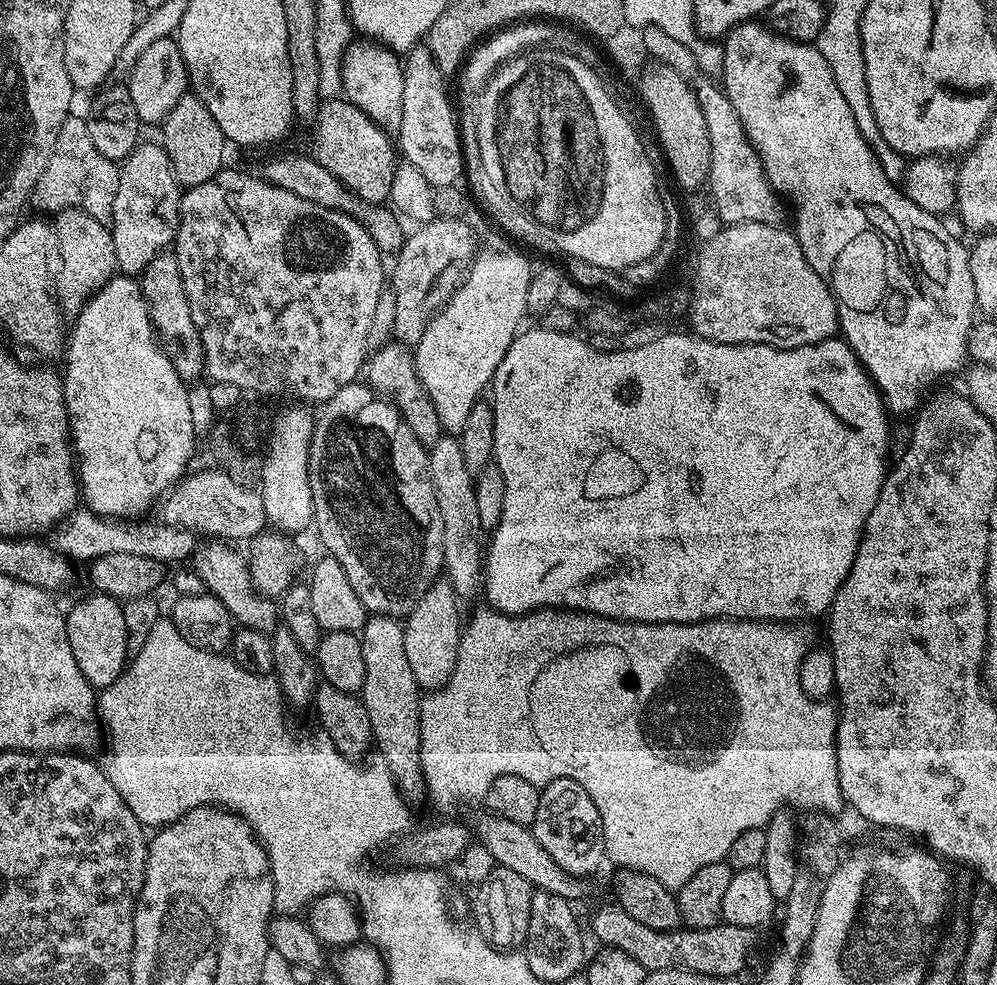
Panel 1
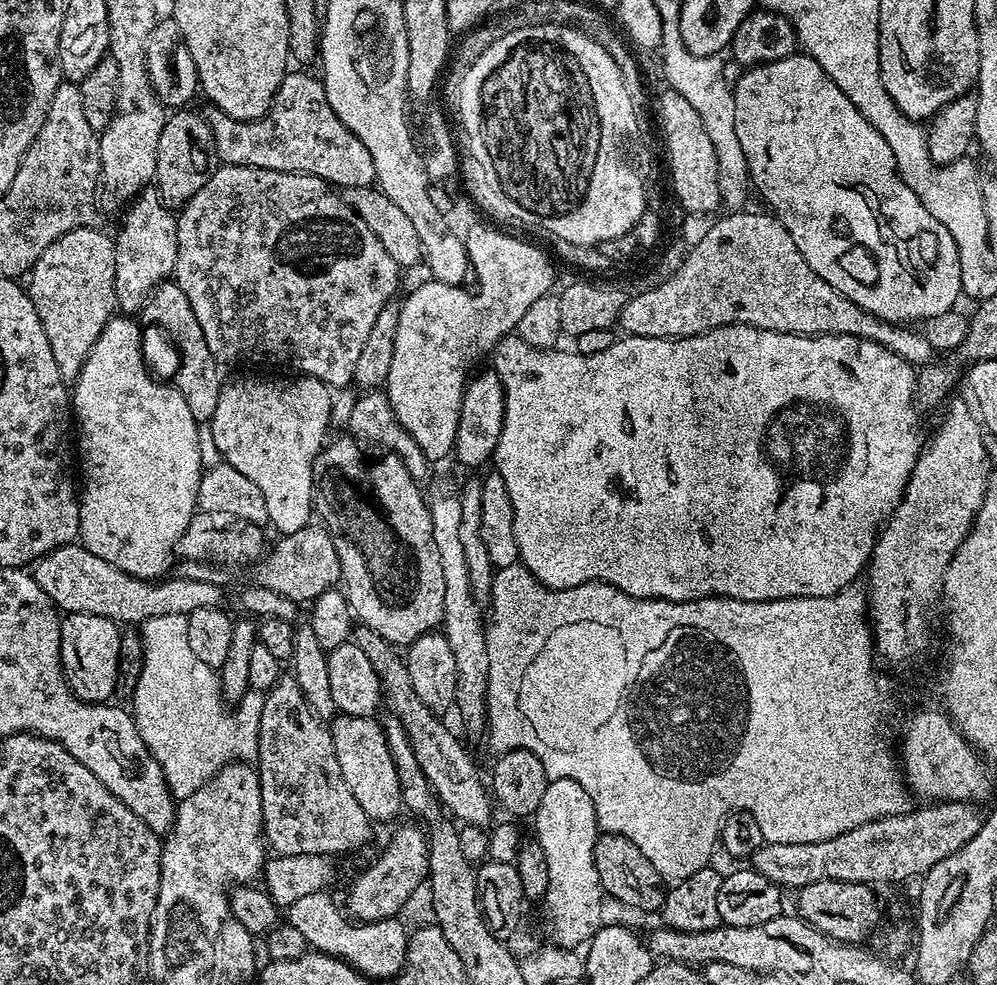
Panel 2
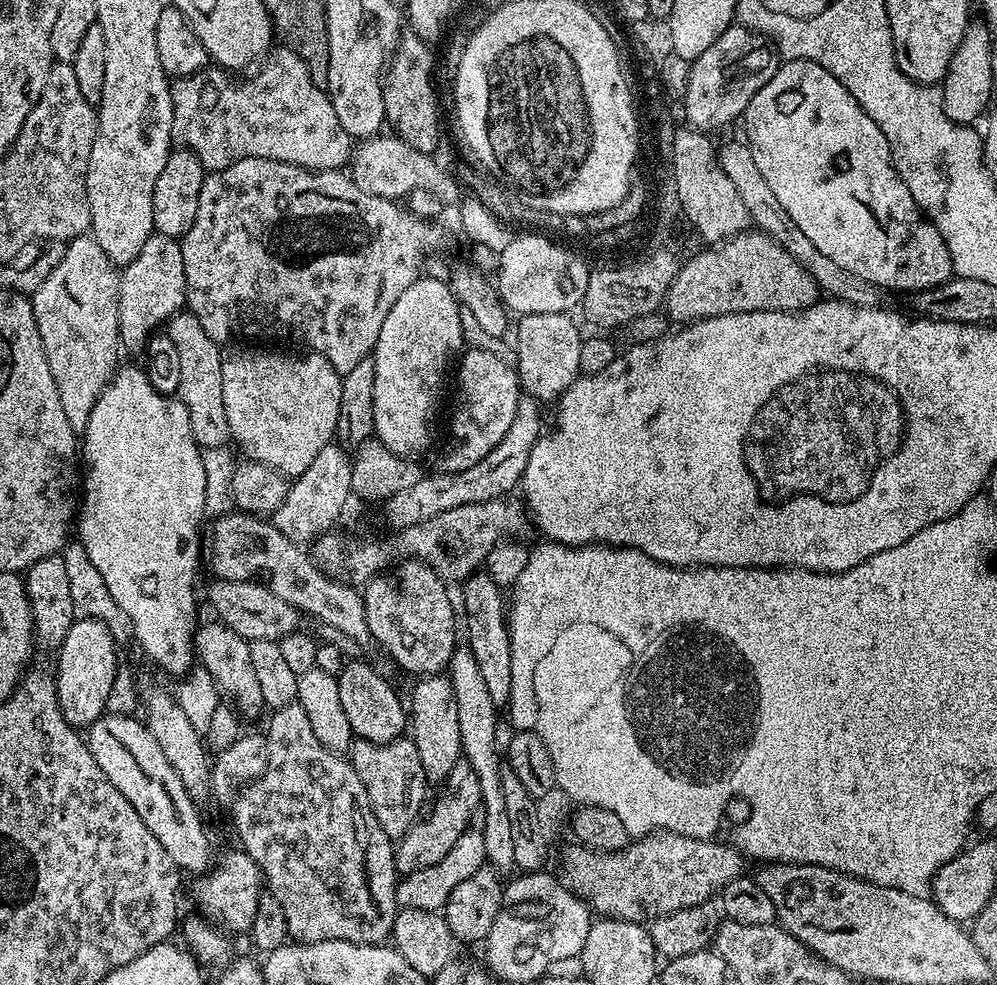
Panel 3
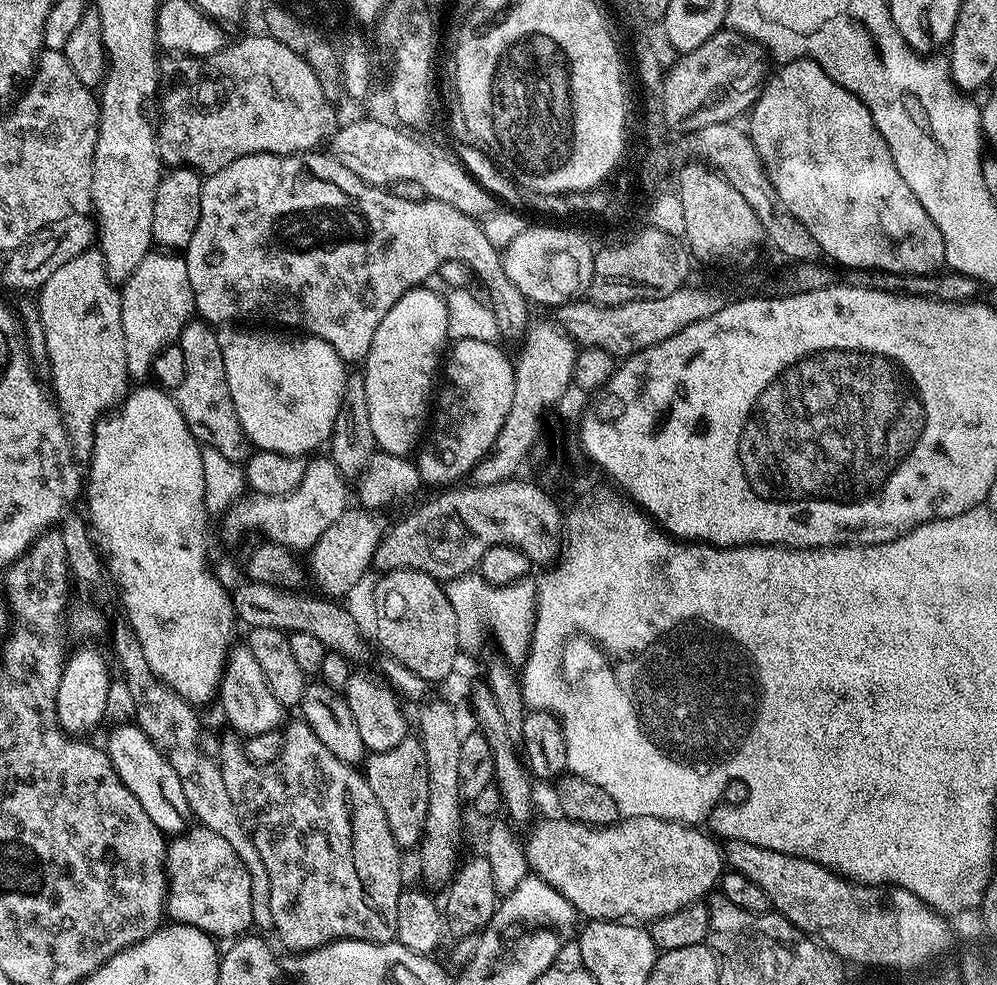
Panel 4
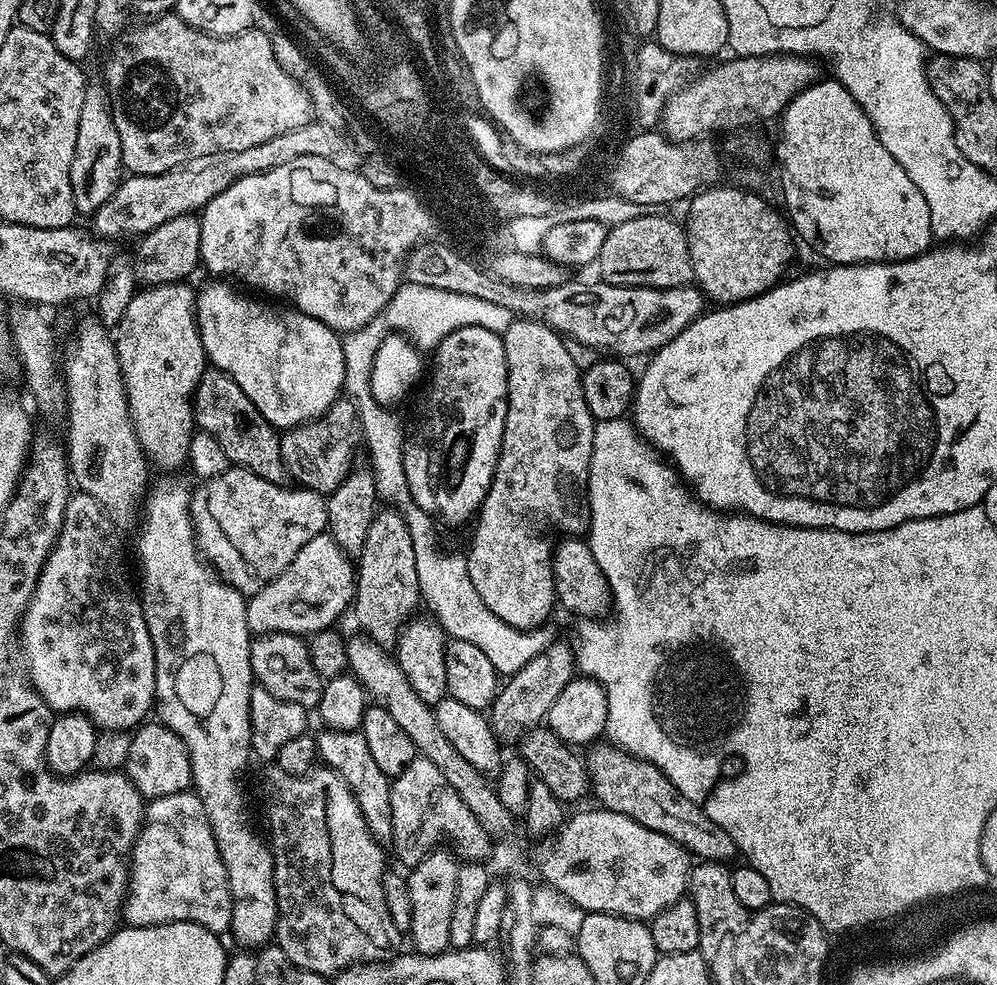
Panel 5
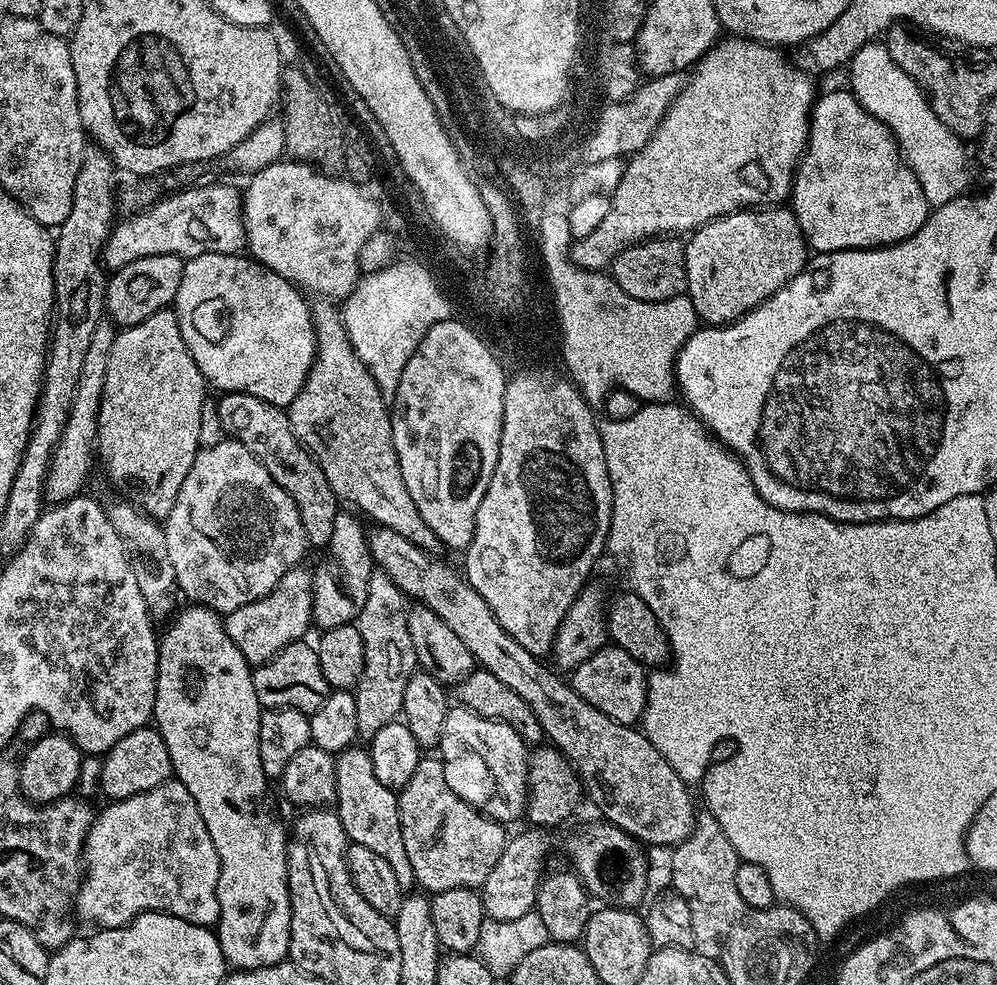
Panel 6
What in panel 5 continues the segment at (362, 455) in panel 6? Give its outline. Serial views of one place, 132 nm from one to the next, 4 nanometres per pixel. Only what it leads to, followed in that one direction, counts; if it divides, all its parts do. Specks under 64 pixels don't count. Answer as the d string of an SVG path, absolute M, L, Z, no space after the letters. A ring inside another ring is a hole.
M341 398L332 403L318 419L309 420L299 428L287 429L280 437L280 453L284 471L301 488L331 494L354 467L352 455L361 443L360 419L351 400Z

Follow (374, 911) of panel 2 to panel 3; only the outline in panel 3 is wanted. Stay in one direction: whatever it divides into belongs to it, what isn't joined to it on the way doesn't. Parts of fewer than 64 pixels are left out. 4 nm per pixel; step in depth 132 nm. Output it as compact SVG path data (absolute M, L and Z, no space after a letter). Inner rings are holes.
M463 756L454 762L454 767L441 785L440 791L442 792L437 796L428 818L426 816L425 819L417 820L404 836L399 837L394 848L397 873L407 874L442 860L458 837L469 829L471 815L481 807L481 787L473 767Z

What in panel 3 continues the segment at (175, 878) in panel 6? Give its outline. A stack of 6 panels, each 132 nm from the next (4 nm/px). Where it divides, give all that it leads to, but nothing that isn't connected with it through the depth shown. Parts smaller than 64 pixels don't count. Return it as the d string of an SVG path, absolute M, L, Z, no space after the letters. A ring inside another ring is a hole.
M237 850L226 853L221 860L219 857L207 872L197 875L195 880L192 896L200 907L199 915L203 919L228 934L247 933L251 929L262 895L262 873L247 852Z

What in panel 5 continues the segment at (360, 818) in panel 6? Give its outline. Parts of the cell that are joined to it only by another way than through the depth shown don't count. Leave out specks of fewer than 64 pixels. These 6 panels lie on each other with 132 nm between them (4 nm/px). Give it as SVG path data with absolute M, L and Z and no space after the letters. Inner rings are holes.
M320 730L315 733L318 756L327 767L336 771L352 788L354 798L358 802L358 810L362 818L366 818L366 826L375 840L388 842L392 839L392 823L390 822L390 777L382 774L381 768L374 763L374 757L366 746L366 738L360 731L343 732L342 730Z

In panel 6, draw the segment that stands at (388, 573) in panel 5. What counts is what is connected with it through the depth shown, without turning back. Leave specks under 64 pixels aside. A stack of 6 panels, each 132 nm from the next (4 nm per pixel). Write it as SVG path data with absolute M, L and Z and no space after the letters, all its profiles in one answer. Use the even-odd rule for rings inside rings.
M373 571L366 586L366 606L362 606L354 623L362 634L364 669L354 689L358 706L358 737L371 742L378 730L394 722L403 713L402 698L406 698L406 684L418 671L414 642L410 642L408 609L410 600L386 573Z

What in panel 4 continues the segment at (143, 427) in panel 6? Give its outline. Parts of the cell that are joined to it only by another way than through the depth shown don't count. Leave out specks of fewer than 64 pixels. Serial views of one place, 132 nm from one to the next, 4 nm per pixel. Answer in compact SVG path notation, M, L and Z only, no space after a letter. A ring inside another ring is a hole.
M160 250L153 251L136 267L132 277L124 281L120 305L122 306L122 334L126 342L126 366L129 377L136 381L142 379L151 370L156 355L167 344L175 345L179 341L181 330L193 319L196 303L194 294L190 290L190 274L186 270L184 259L176 254L165 254Z

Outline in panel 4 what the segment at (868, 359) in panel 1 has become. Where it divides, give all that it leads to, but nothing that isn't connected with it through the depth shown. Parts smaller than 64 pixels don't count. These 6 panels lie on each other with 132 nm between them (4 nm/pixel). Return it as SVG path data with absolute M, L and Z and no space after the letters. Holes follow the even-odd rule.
M789 60L781 63L777 68L780 69L777 72L775 69L767 77L766 83L757 95L755 104L750 109L746 131L758 150L770 182L774 182L774 190L778 190L778 198L782 198L782 202L786 202L786 210L790 210L790 214L794 214L794 218L798 218L798 222L802 222L802 226L806 226L806 230L810 230L810 234L814 234L814 242L818 242L821 253L825 257L828 255L829 261L837 260L840 266L900 272L904 276L926 276L935 273L936 267L941 267L944 264L942 234L938 234L938 226L934 226L930 214L926 214L926 210L922 210L922 202L918 202L918 198L914 198L914 190L910 190L910 186L906 186L902 174L898 174L898 166L894 166L894 158L890 158L890 146L886 146L886 138L882 138L882 134L878 134L878 126L874 126L874 118L870 118L870 110L866 110L863 102L854 94L850 94L850 90L838 86L838 82L834 82L834 78L830 78L830 74L826 74L826 70L822 70L822 66L818 66L818 62Z

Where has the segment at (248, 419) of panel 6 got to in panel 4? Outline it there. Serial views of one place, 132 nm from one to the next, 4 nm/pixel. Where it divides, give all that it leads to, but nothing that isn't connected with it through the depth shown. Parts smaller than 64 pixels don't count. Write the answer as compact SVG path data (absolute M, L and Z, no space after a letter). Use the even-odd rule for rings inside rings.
M199 318L193 319L180 332L179 348L180 356L184 359L184 377L174 391L174 399L190 434L194 434L200 445L220 451L225 458L247 461L250 441L242 430L242 422L238 422L238 414L230 398L217 329Z

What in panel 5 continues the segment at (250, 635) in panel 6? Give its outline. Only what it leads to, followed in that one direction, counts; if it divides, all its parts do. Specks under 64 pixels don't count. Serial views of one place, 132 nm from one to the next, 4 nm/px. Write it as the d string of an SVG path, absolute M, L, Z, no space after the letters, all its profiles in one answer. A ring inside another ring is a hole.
M330 534L310 538L294 562L278 574L262 590L247 597L246 622L249 633L268 636L271 632L285 632L301 638L322 632L333 627L332 624L344 611L349 611L356 594L356 569L353 561L338 546Z

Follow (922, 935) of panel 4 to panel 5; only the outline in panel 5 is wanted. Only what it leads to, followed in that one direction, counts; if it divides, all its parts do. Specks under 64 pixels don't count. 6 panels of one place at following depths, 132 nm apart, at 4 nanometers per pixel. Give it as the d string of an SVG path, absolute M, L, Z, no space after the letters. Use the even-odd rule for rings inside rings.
M608 742L596 747L586 756L586 765L591 795L600 799L601 809L626 814L626 818L634 818L634 822L646 826L648 830L666 834L666 838L678 842L701 861L729 862L728 860L737 859L738 851L734 838L730 838L730 834L726 834L722 826L710 822L703 807L680 793L653 764Z

